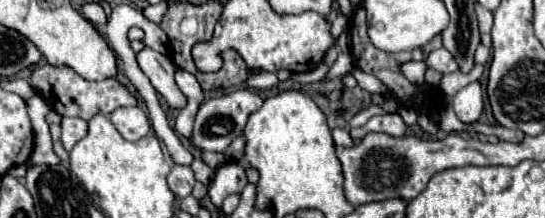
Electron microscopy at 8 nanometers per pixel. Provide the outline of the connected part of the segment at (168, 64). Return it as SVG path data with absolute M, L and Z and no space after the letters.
M144 45L142 51L136 53L136 61L138 61L142 73L154 85L154 89L160 91L166 97L166 101L170 103L170 107L182 109L186 105L184 95L178 91L178 87L174 83L176 65L166 55L162 55L162 53L150 49L148 45Z

